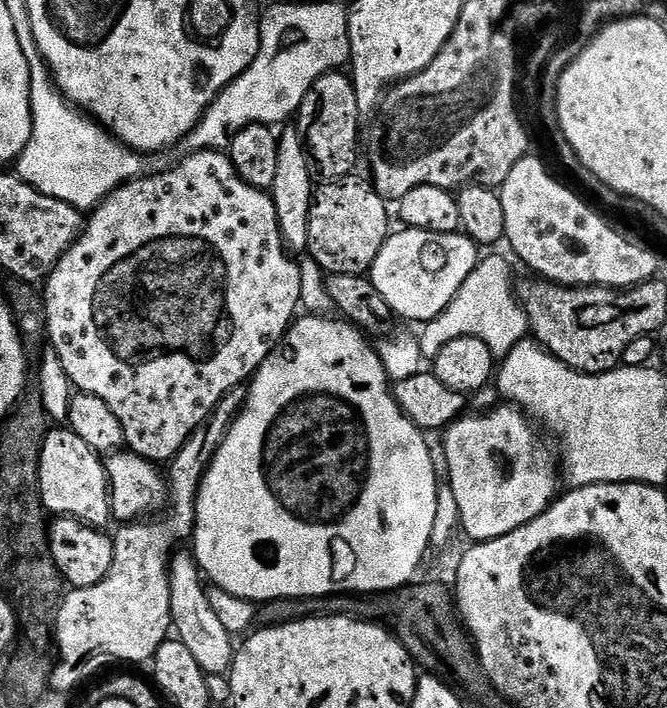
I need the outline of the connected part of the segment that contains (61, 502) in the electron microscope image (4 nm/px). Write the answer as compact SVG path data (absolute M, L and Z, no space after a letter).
M53 427L44 439L40 451L40 500L45 513L53 517L72 516L101 530L107 529L108 520L113 519L105 461L94 449L86 446L71 427Z

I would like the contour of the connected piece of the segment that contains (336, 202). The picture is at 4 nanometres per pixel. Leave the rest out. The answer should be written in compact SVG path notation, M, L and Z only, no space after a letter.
M353 174L343 180L321 183L312 197L307 255L315 258L321 270L334 276L368 276L378 250L382 250L390 235L389 205L367 179L359 180L358 176Z

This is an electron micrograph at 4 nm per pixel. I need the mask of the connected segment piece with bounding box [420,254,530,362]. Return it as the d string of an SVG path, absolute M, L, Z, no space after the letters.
M500 254L485 255L459 288L442 315L423 325L420 346L423 359L434 360L443 346L457 338L478 336L490 346L493 357L502 362L516 345L530 332L528 316L518 299L514 284L511 284L512 268Z

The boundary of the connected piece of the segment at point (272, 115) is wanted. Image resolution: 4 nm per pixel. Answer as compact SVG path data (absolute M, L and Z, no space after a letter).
M276 4L260 21L260 53L252 59L252 65L233 82L224 87L220 95L188 133L186 144L192 150L224 150L246 126L266 124L283 125L299 113L312 83L328 72L340 70L349 63L352 51L348 37L348 14L345 5L340 4Z

